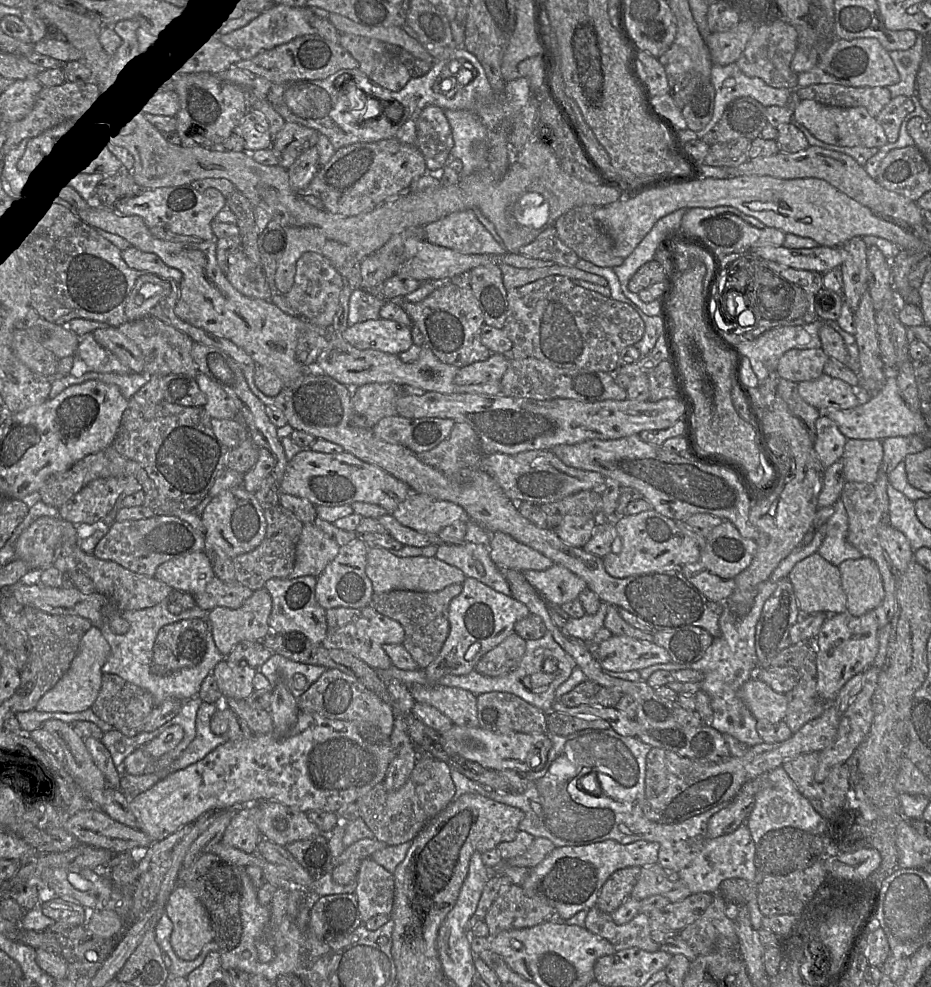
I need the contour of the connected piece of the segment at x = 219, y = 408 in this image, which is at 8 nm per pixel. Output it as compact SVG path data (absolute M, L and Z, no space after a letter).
M199 373L196 382L207 398L204 408L211 418L235 419L238 416L239 411L233 399L206 374Z

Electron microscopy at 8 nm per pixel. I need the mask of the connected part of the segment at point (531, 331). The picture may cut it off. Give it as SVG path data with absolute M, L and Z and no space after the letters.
M551 275L532 283L526 284L518 288L507 290L507 316L502 327L507 337L512 341L513 345L521 348L526 357L539 359L551 366L564 369L574 369L579 371L602 371L612 373L616 371L620 365L622 352L629 346L634 346L642 339L645 331L645 325L638 312L628 304L600 295L599 293L589 291L580 286L576 286L573 281L567 277L559 275Z

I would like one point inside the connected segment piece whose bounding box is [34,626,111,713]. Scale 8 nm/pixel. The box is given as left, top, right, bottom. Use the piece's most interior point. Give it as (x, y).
(77, 690)

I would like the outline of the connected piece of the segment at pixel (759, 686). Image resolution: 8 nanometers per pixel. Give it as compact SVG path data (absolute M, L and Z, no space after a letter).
M751 678L738 691L751 714L759 720L778 723L784 720L787 711L786 694L774 691L765 682Z

